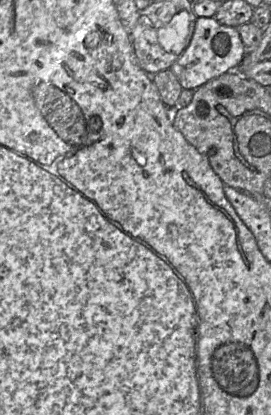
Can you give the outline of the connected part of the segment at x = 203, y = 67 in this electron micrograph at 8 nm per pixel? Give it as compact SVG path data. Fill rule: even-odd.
M196 16L193 33L170 69L184 89L196 89L210 79L238 68L245 47L235 27L220 24L215 17Z

